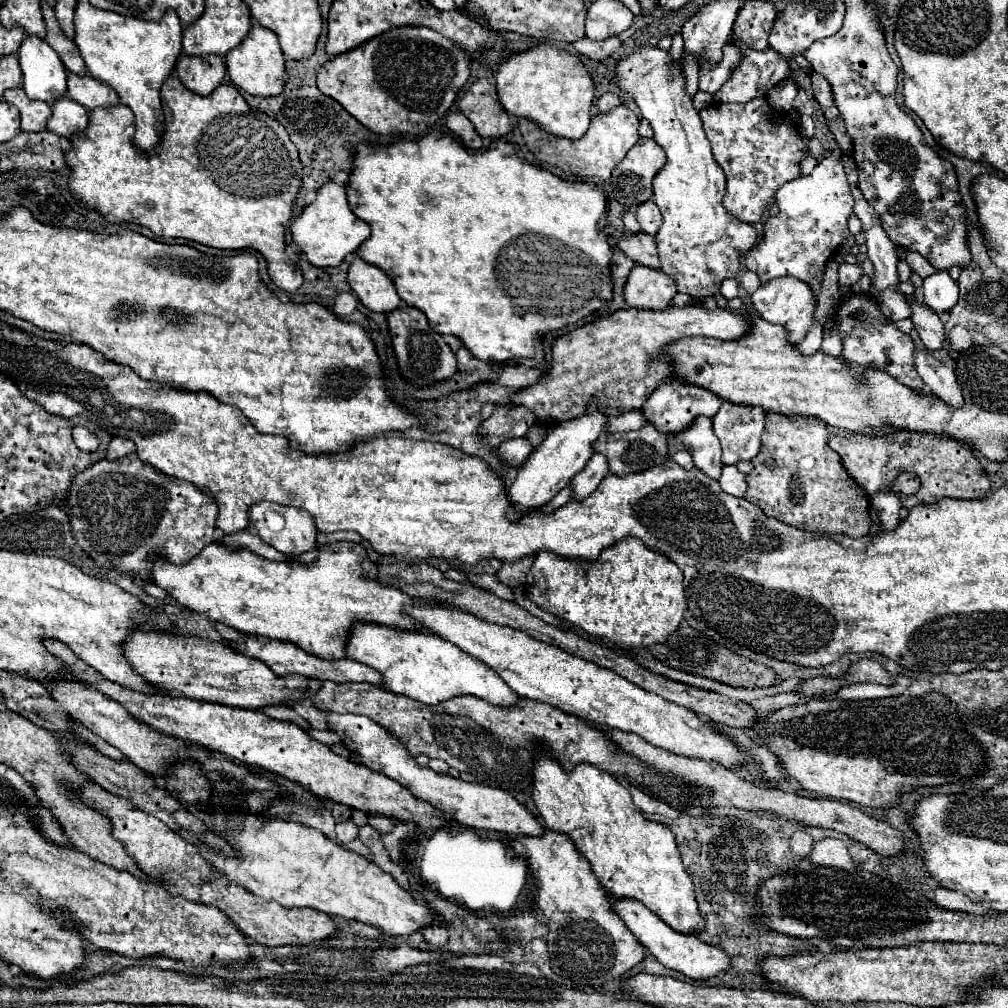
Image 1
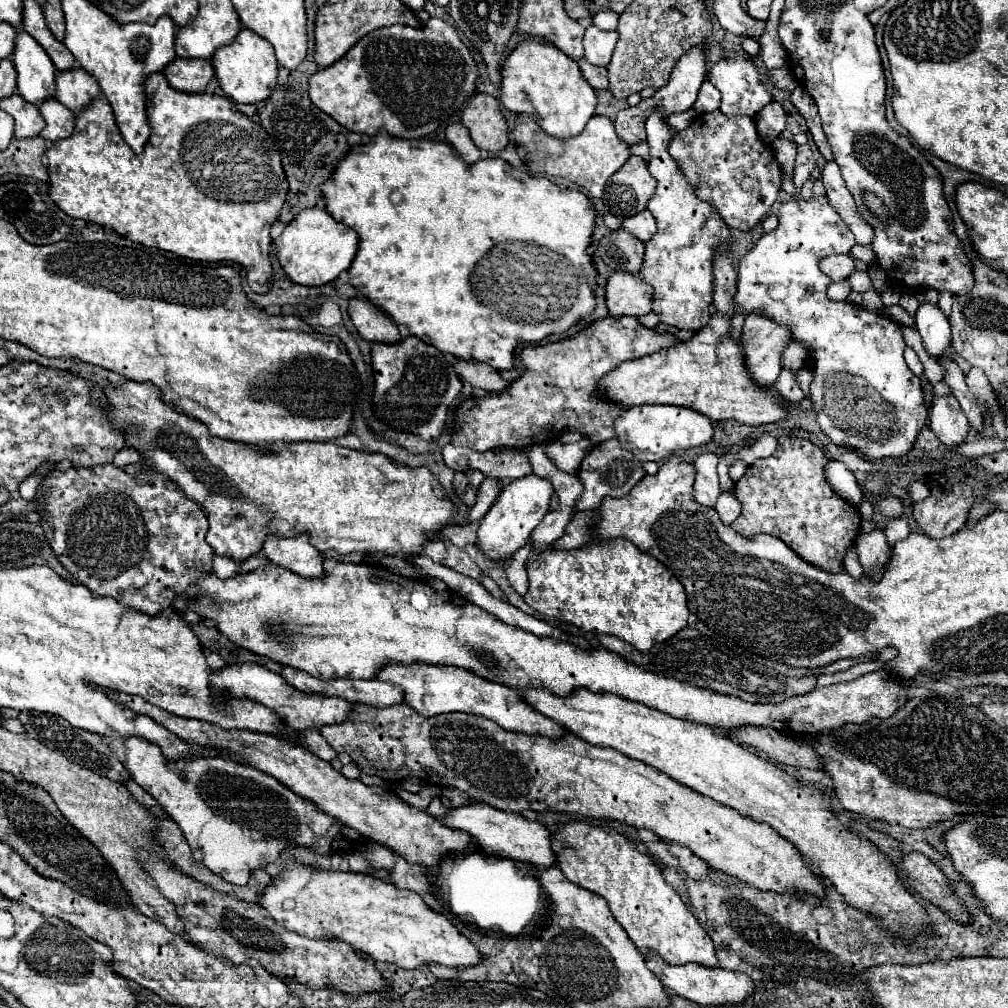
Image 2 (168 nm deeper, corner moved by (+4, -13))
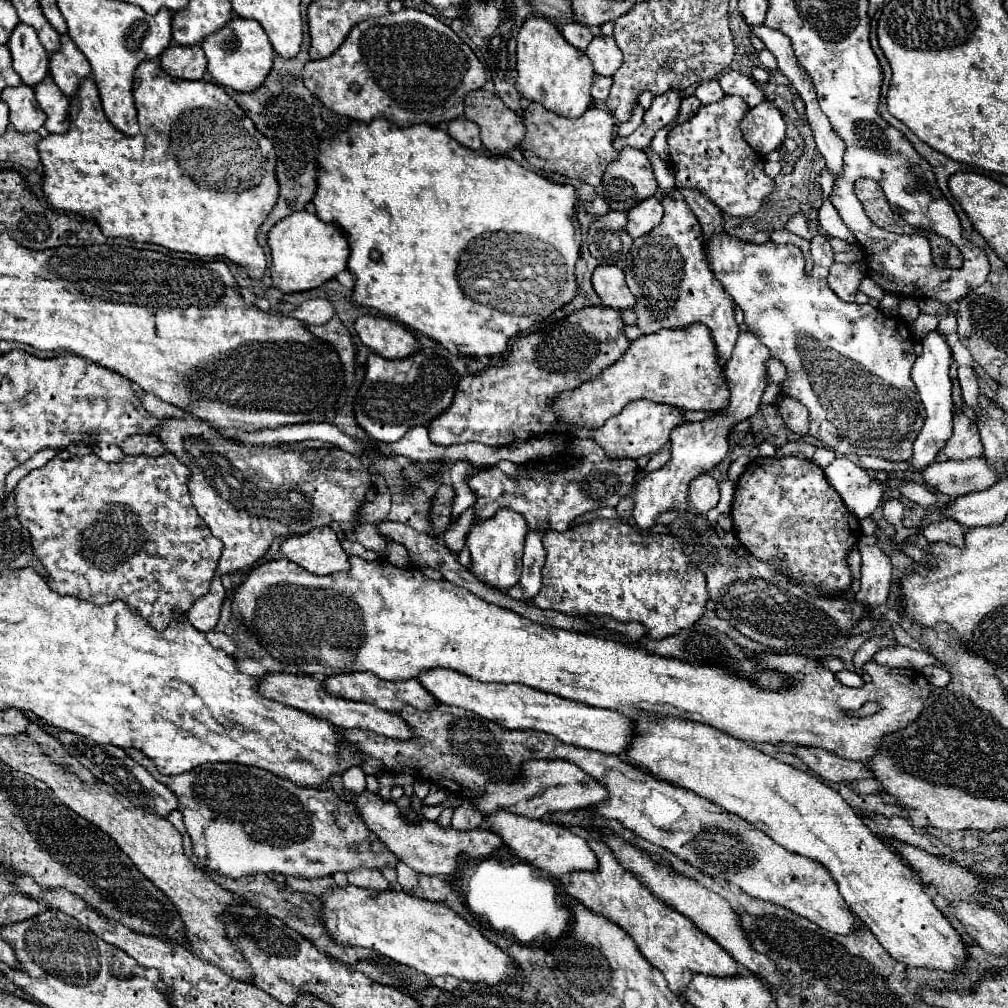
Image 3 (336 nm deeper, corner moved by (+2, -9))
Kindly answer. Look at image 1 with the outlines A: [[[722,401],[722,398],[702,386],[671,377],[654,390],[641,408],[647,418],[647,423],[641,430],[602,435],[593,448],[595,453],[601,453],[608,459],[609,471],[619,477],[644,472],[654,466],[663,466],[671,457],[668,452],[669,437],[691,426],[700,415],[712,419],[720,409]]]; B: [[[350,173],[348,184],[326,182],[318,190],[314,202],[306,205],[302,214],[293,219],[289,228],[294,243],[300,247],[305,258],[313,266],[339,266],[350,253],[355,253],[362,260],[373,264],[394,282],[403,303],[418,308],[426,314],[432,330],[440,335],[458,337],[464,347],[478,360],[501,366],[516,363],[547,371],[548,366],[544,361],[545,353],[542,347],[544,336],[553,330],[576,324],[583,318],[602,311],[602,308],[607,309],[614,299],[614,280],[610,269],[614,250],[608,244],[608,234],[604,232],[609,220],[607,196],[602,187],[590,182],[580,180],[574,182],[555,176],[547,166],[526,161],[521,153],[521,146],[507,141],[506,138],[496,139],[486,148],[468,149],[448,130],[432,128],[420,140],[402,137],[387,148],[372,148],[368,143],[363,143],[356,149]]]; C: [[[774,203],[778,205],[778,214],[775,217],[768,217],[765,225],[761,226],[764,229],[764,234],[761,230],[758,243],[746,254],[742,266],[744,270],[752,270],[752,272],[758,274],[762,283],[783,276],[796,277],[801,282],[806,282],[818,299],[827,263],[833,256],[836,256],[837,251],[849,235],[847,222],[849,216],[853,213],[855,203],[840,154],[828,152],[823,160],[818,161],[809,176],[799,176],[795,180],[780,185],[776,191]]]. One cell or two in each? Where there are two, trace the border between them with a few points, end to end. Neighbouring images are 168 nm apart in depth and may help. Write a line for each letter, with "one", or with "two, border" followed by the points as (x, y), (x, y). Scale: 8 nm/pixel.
A: two, border (647, 421), (660, 432), (669, 436)
B: two, border (345, 185), (346, 197), (351, 211), (363, 219), (370, 228), (369, 236), (355, 252)
C: one

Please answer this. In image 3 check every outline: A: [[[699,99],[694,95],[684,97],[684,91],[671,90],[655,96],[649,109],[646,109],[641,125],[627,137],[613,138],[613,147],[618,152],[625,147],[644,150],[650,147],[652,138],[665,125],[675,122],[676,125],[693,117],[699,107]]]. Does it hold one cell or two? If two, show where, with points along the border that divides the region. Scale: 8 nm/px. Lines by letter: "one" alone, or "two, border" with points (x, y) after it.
A: two, border (684, 97), (679, 103), (679, 111), (675, 121)

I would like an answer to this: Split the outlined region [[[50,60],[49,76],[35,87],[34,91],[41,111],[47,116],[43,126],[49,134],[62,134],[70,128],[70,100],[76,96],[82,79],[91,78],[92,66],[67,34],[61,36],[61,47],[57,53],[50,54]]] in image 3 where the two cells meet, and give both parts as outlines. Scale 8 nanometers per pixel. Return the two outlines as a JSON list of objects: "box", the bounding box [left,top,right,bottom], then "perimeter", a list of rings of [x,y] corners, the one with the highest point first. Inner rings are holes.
[{"box":[49,34,92,98],"perimeter":[[[67,34],[61,36],[61,47],[50,60],[49,76],[68,98],[76,96],[82,79],[91,78],[92,66]]]},{"box":[34,76,70,134],"perimeter":[[[51,76],[46,77],[34,88],[36,100],[47,119],[44,127],[49,134],[62,134],[70,128],[70,115],[68,115],[70,100],[60,88],[56,86]]]}]

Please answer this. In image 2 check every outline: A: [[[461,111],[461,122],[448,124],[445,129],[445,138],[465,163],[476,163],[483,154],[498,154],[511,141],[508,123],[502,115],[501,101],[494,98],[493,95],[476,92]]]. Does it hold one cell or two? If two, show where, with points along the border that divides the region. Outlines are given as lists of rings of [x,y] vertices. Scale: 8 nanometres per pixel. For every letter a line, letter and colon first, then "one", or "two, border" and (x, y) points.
A: two, border (461, 121), (471, 138), (482, 154)

